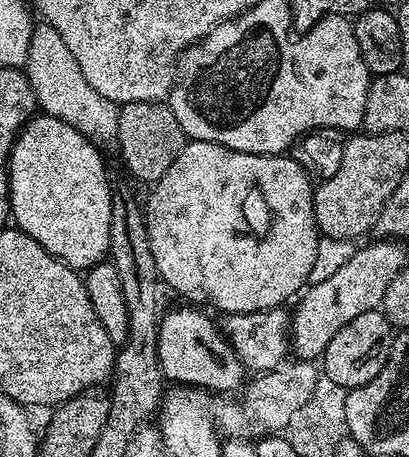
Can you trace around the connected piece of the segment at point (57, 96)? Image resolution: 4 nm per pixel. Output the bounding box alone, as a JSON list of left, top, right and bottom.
[24,23,119,141]

